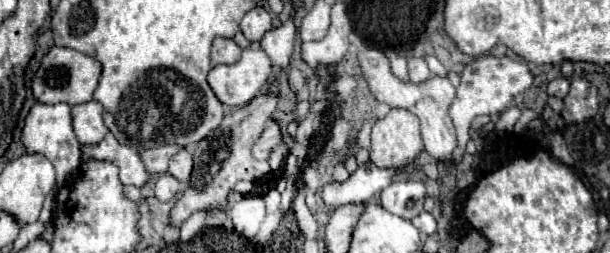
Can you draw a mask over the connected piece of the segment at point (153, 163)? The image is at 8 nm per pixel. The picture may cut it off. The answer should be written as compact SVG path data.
M160 146L160 148L152 148L152 150L144 150L140 154L142 162L144 162L144 168L148 174L164 174L168 172L168 160L172 158L174 150L180 150L178 146Z

